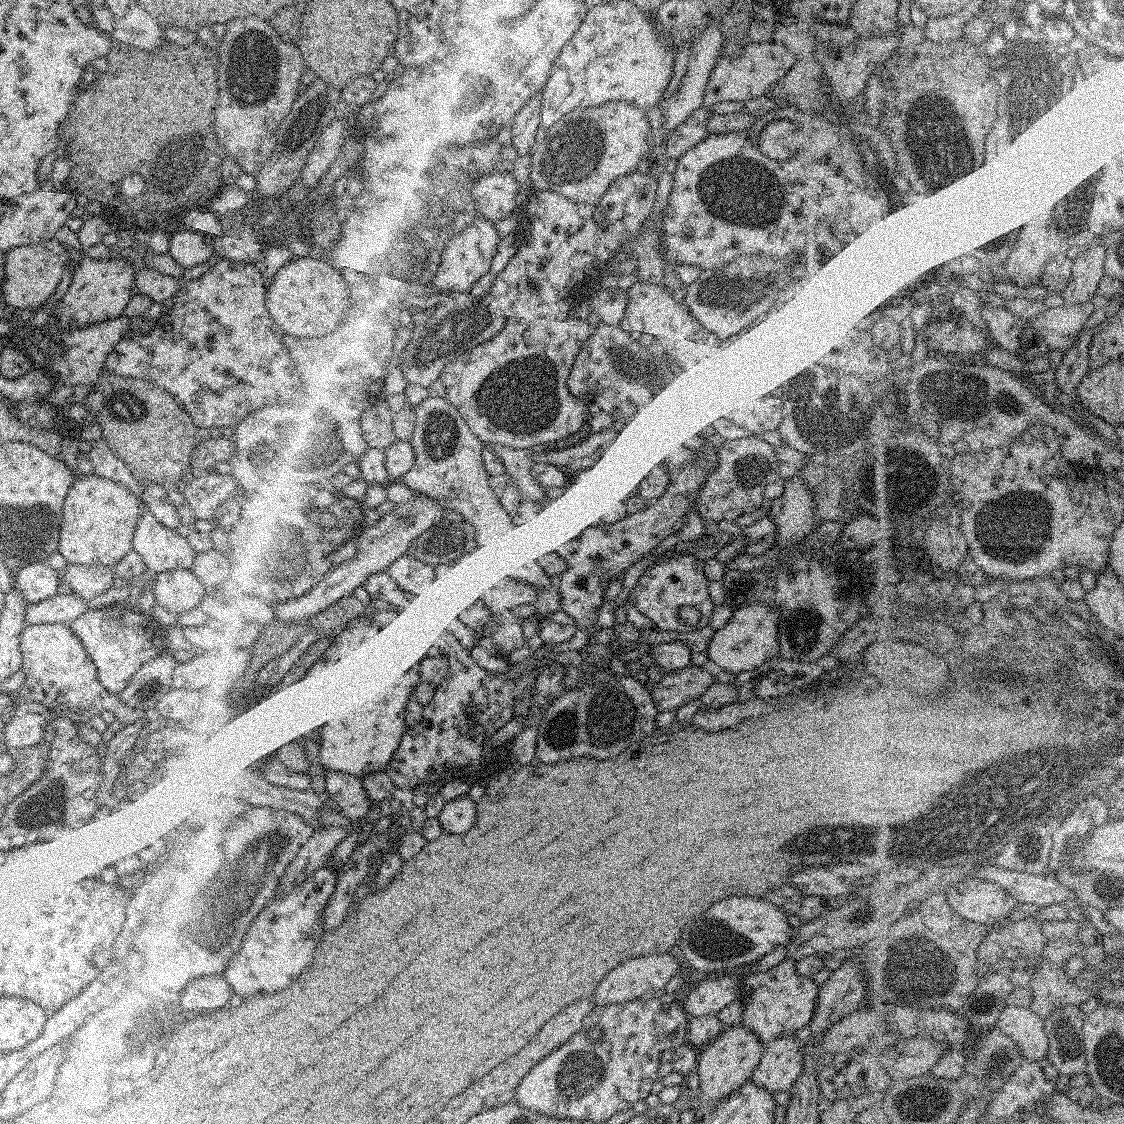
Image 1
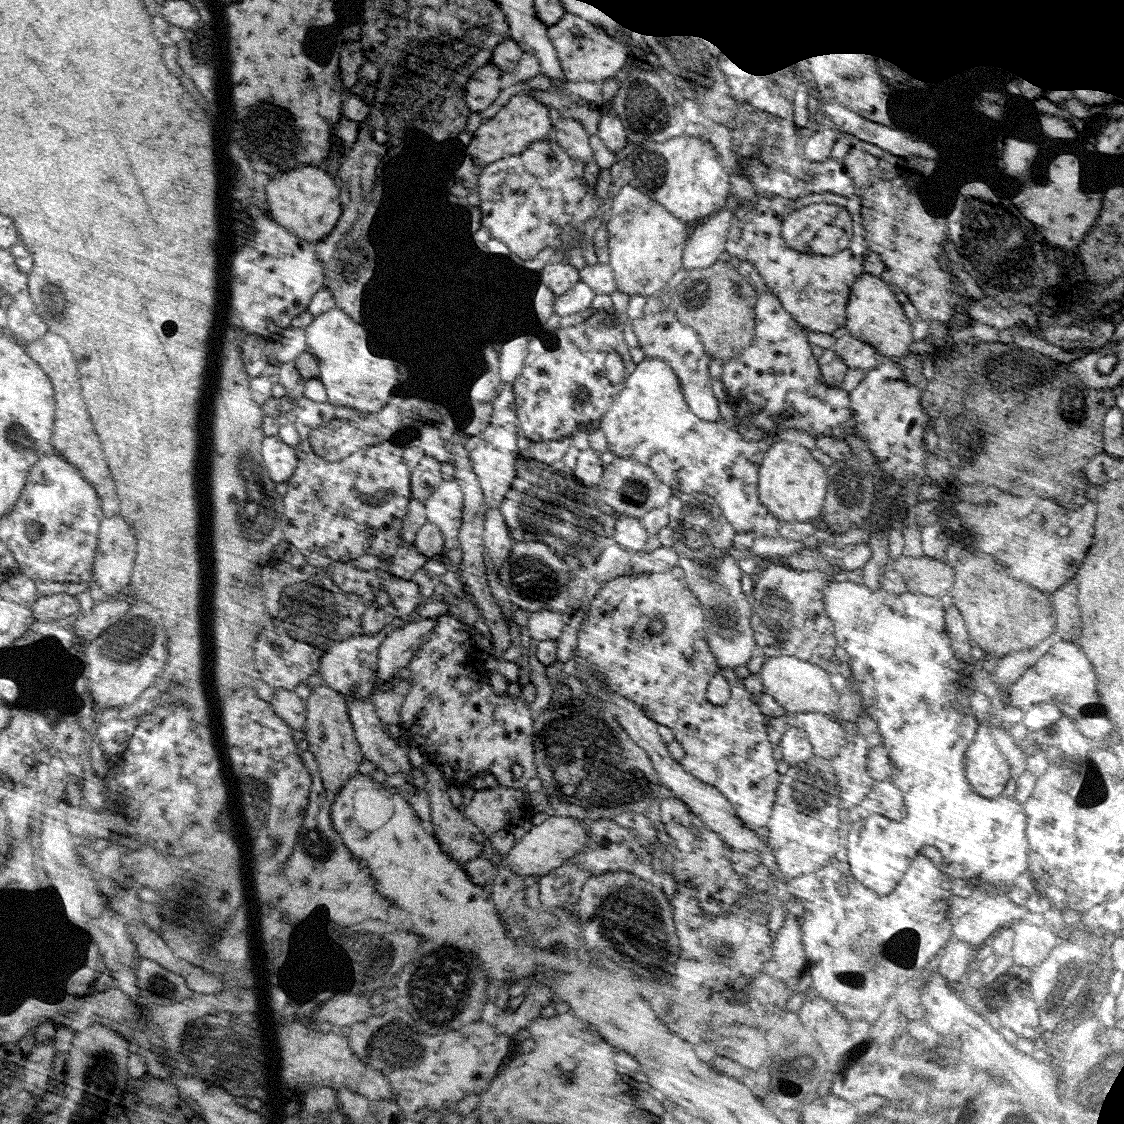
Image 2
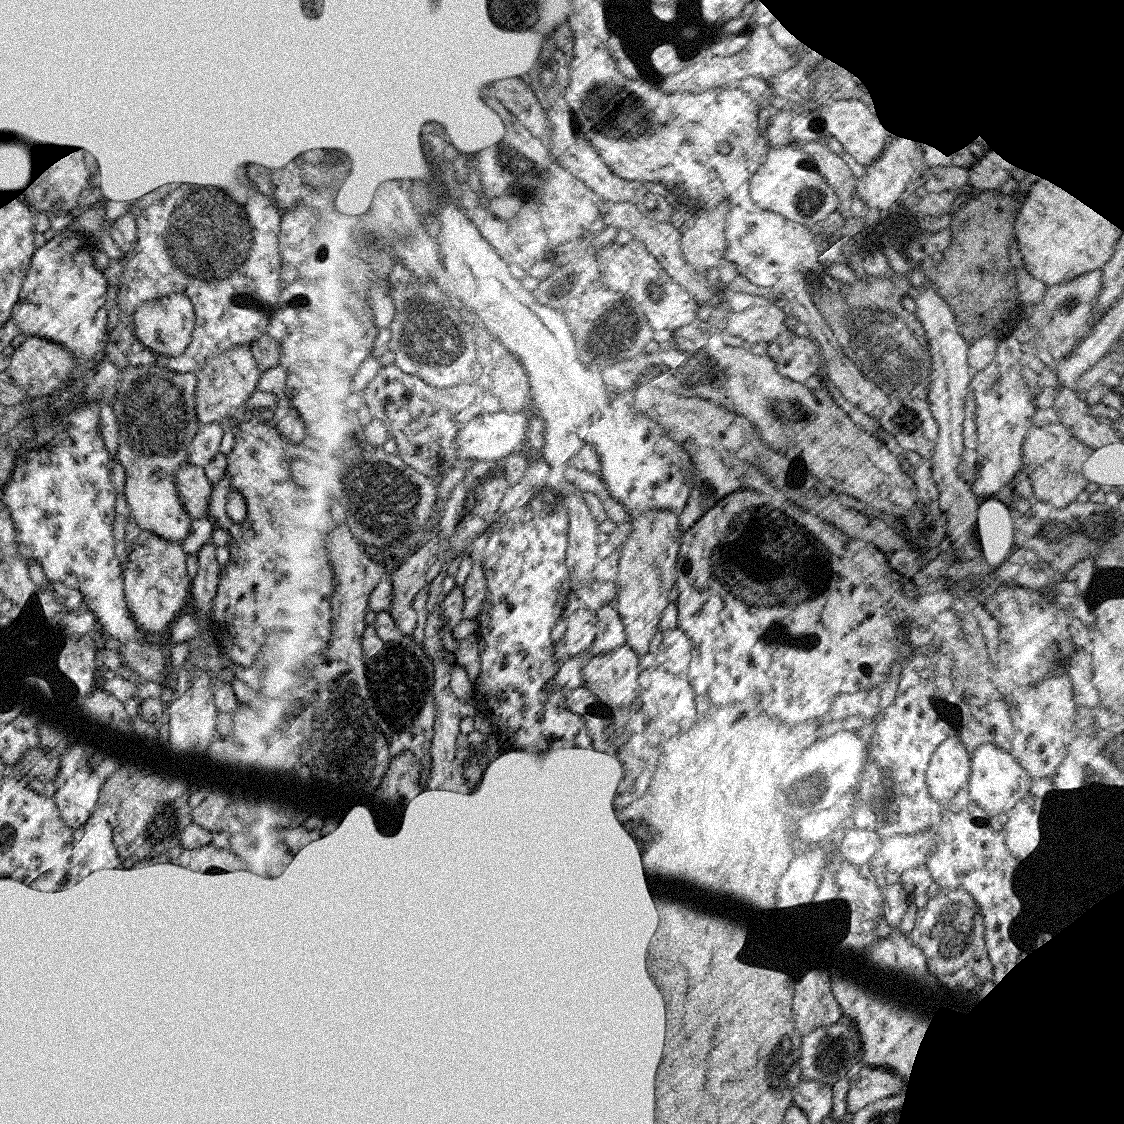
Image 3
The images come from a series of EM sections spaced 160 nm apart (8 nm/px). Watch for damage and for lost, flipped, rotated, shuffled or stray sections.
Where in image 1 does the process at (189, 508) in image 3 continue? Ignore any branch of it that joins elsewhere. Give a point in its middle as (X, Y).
(524, 124)

